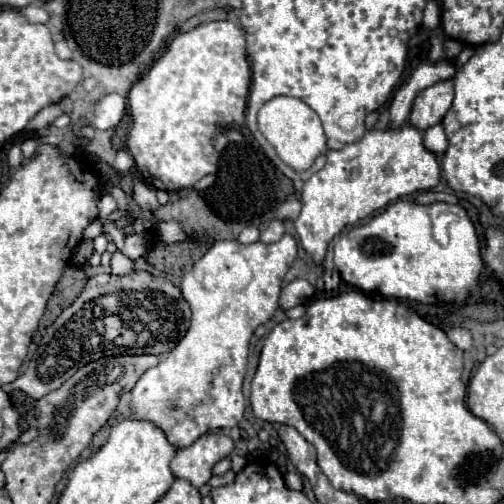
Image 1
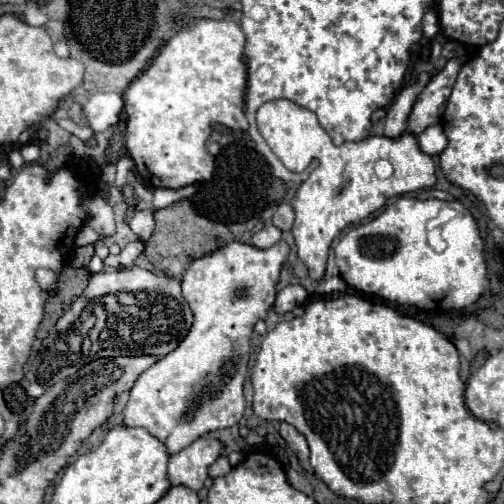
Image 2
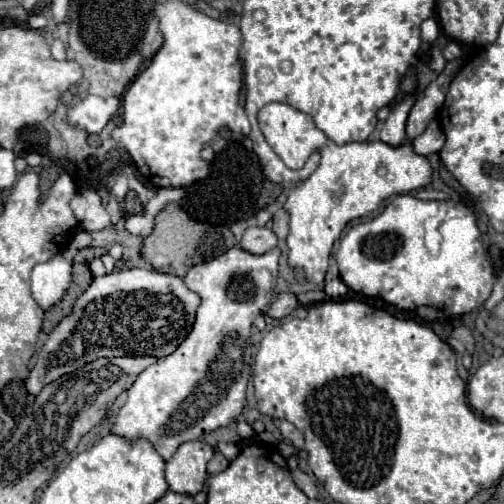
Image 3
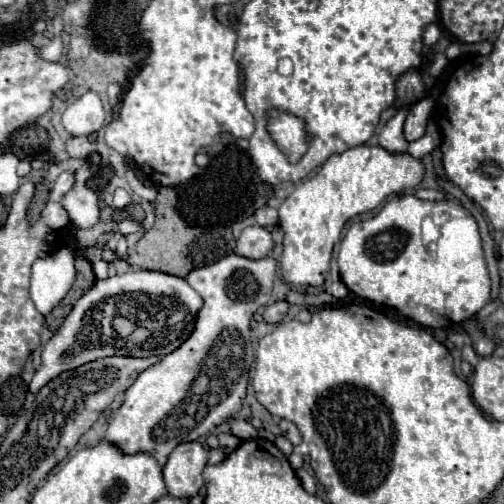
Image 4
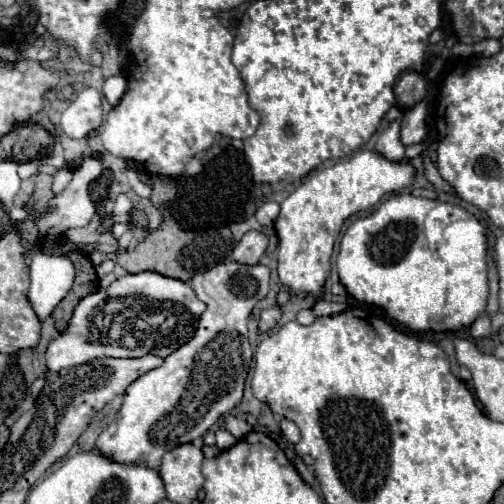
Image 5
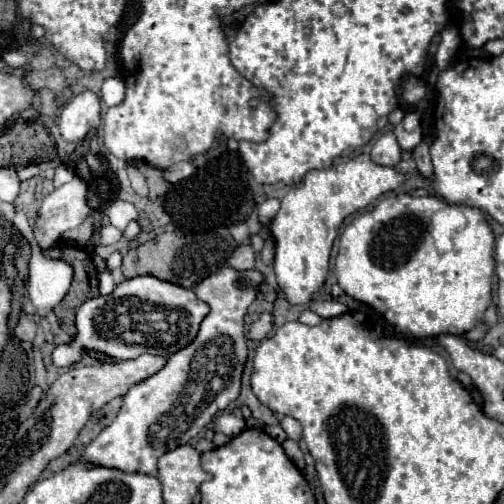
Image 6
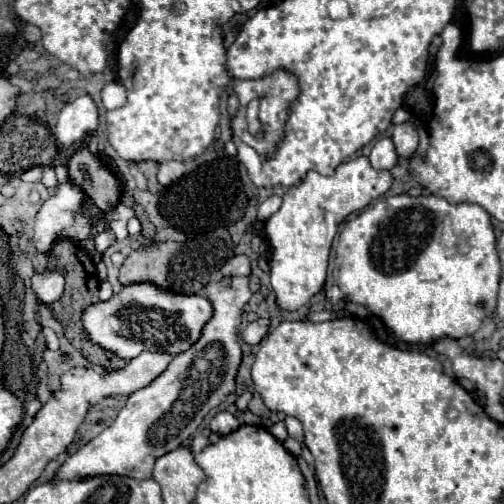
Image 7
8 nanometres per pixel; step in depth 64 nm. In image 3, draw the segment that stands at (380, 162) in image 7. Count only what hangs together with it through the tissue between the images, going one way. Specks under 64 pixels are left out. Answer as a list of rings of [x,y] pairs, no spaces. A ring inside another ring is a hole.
[[[406,96],[388,116],[388,120],[384,122],[384,128],[380,132],[380,140],[388,146],[402,146],[402,144],[408,144],[408,138],[406,138],[406,118],[408,118],[408,112],[414,104],[414,96]]]

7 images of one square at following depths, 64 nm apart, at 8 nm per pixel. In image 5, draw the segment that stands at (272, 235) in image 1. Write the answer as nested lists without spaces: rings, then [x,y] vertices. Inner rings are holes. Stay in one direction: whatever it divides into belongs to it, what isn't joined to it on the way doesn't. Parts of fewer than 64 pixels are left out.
[[[252,230],[252,232],[246,232],[244,238],[236,244],[236,248],[234,248],[230,258],[234,262],[238,262],[238,264],[254,266],[254,264],[258,264],[260,256],[264,254],[266,246],[268,246],[268,238],[262,232]]]

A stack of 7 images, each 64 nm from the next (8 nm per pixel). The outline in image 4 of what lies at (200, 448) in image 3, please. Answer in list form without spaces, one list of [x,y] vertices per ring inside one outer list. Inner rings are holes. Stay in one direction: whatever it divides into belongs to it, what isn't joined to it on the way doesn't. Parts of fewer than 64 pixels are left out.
[[[184,442],[176,446],[164,468],[164,482],[170,496],[190,500],[204,486],[202,470],[208,462],[208,448],[202,442]]]

